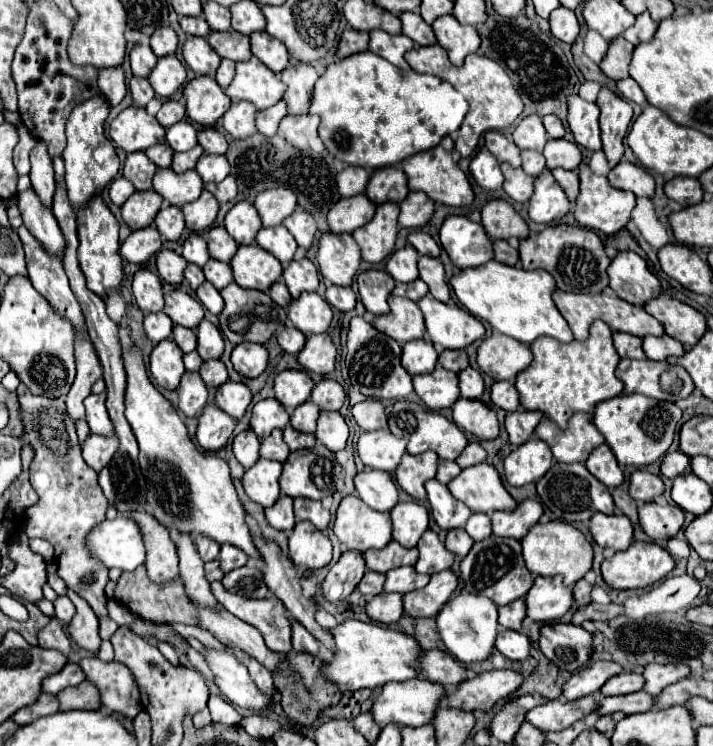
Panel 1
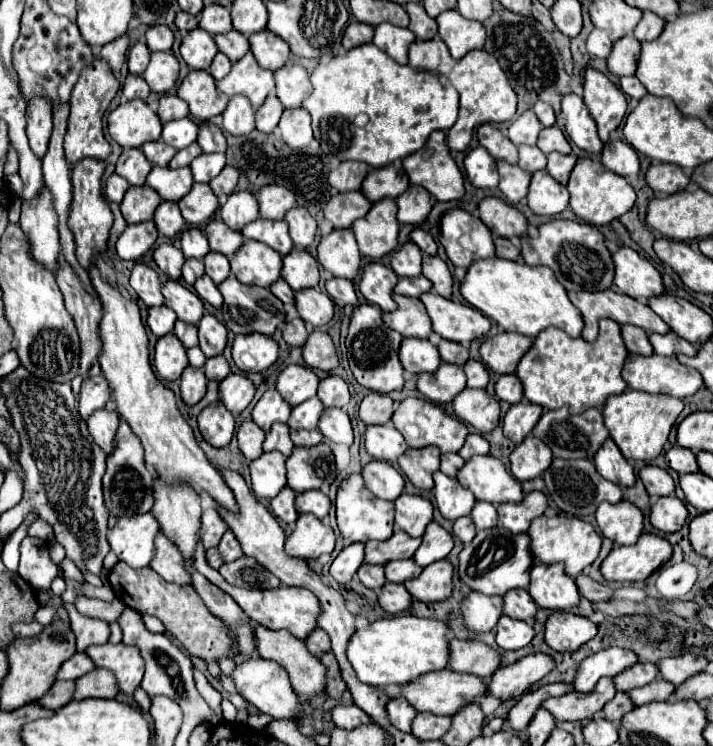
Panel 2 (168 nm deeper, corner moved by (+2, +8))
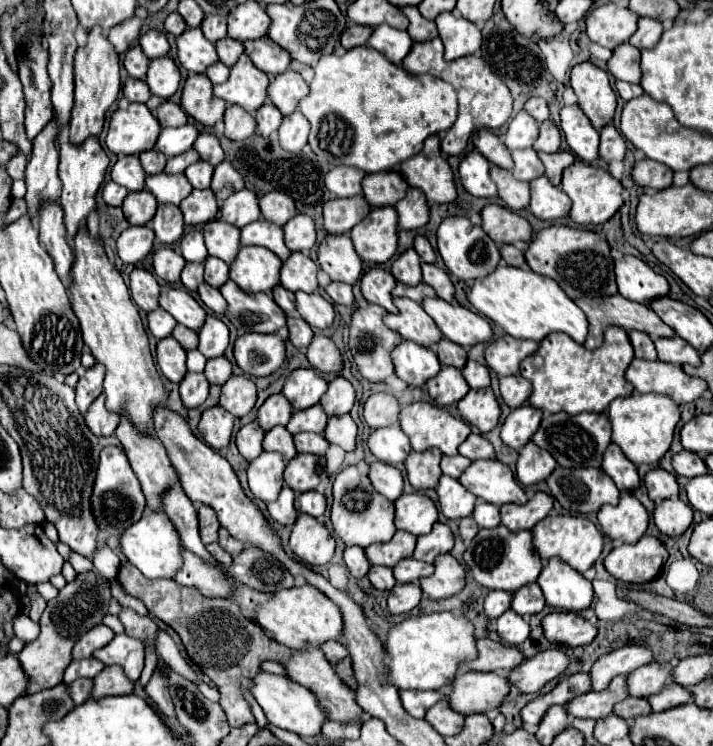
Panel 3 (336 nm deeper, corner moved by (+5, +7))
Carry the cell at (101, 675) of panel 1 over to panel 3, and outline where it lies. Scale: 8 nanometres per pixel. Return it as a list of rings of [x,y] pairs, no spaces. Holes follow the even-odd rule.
[[[116,635],[106,647],[94,651],[94,657],[104,665],[120,665],[128,679],[138,681],[144,669],[144,643],[128,635]]]

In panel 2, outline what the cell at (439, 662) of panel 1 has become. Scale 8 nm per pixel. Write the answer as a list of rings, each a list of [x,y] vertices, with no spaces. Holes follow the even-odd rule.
[[[449,640],[449,664],[455,672],[467,672],[489,678],[499,668],[499,654],[483,642]]]

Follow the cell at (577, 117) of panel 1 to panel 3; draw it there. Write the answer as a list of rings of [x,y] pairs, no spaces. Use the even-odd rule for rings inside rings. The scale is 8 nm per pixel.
[[[566,105],[560,111],[560,117],[562,117],[564,137],[570,149],[574,151],[574,155],[584,159],[586,163],[592,163],[598,157],[600,133],[592,127],[590,119],[582,113],[578,105],[570,105],[570,107]]]

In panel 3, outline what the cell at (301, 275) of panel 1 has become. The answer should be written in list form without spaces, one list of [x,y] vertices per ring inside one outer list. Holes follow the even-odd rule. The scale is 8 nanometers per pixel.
[[[292,253],[282,265],[280,283],[290,291],[316,293],[318,291],[316,273],[318,273],[318,265],[308,255]]]

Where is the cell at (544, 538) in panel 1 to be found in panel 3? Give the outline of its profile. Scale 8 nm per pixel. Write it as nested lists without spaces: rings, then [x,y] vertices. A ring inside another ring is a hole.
[[[580,515],[546,517],[532,529],[532,535],[534,535],[534,547],[542,559],[560,557],[570,567],[574,567],[576,571],[582,571],[582,573],[594,565],[594,561],[600,557],[602,545],[604,545],[604,537],[596,529],[596,525],[590,519],[580,517]]]

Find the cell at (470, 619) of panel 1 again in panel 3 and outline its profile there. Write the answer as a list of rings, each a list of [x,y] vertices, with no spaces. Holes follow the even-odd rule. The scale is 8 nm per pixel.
[[[490,591],[484,601],[484,611],[490,619],[498,619],[504,611],[510,609],[512,595],[508,591]]]

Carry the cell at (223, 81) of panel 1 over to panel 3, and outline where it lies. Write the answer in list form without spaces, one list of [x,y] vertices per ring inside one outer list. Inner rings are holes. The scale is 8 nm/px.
[[[216,61],[214,65],[208,67],[206,75],[208,75],[208,79],[210,79],[212,83],[224,83],[224,81],[228,79],[228,75],[230,75],[230,69],[228,69],[224,63]]]

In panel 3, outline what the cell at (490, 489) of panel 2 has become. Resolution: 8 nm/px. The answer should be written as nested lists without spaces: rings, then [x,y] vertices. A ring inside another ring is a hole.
[[[498,459],[490,461],[472,461],[472,465],[458,479],[468,491],[472,491],[478,499],[506,505],[506,503],[526,503],[524,489],[516,483],[514,473],[508,465]]]

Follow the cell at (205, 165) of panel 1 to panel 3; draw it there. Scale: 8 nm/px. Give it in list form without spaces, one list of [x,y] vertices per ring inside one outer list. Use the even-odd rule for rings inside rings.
[[[198,161],[194,165],[190,165],[184,175],[188,177],[188,181],[192,183],[194,189],[208,189],[210,187],[210,181],[212,181],[212,171],[214,167],[206,161]]]

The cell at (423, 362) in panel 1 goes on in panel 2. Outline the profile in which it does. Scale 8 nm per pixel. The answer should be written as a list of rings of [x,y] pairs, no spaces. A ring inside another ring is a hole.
[[[403,338],[399,358],[403,368],[411,374],[435,372],[441,364],[437,348],[429,340],[421,340],[421,338]]]

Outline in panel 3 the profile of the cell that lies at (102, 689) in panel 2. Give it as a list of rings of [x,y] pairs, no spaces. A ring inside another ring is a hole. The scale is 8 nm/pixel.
[[[110,665],[94,677],[92,697],[102,699],[108,695],[128,695],[132,693],[132,689],[134,689],[134,683],[130,683],[124,669],[118,665]]]

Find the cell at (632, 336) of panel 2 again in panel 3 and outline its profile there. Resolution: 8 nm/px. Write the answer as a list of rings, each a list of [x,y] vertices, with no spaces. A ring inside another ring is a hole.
[[[630,331],[630,341],[632,341],[632,347],[634,347],[634,353],[638,359],[646,359],[646,361],[654,361],[656,359],[656,349],[654,349],[654,343],[652,339],[646,335],[646,333],[640,333],[640,331]]]

